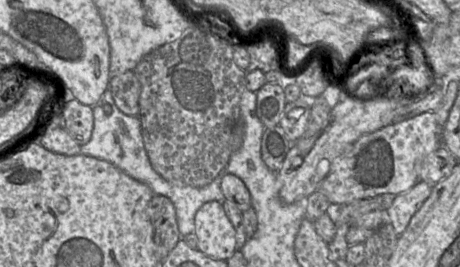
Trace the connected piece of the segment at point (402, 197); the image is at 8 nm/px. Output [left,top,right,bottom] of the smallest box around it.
[387,181,432,235]

